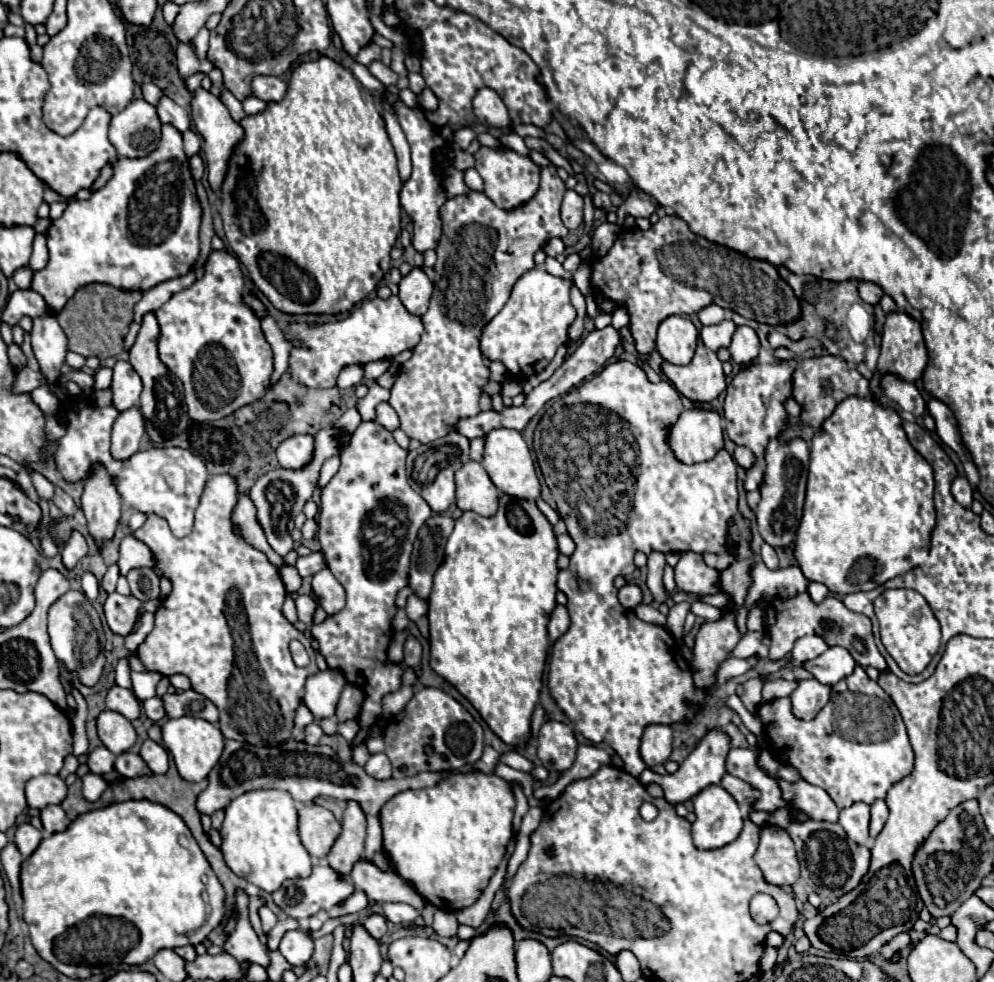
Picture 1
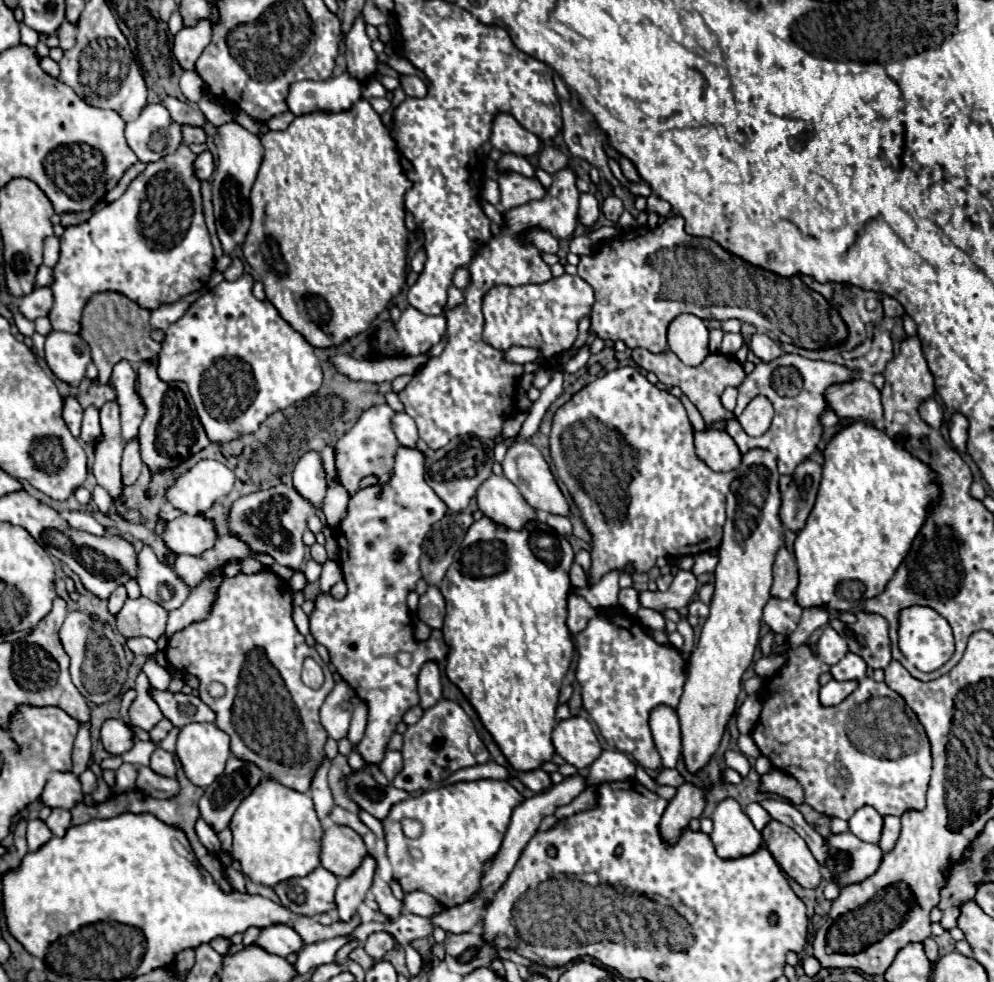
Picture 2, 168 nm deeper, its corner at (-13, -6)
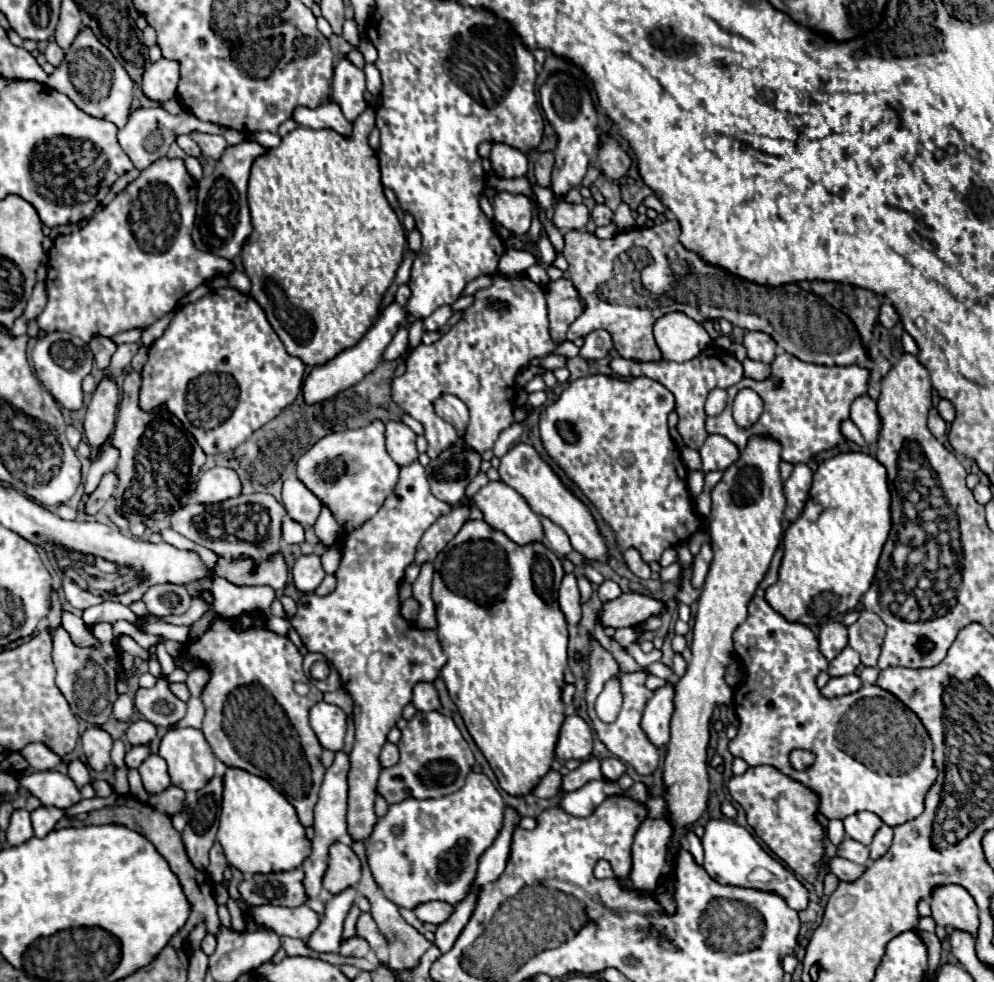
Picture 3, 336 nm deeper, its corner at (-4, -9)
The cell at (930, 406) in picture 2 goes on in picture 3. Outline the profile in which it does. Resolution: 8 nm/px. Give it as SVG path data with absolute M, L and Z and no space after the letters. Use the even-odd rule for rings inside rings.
M935 407L929 411L929 431L931 431L937 439L943 439L945 433L947 433L947 423L943 421L943 417L937 413Z

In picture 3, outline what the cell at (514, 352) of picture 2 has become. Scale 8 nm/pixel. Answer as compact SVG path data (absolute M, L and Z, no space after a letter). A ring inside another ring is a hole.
M566 340L557 347L553 354L572 358L579 355L579 350L573 342Z

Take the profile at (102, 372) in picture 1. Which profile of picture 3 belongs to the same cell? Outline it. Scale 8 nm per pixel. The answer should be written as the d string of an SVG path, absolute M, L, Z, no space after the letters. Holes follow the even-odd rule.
M111 377L99 381L85 415L85 435L91 447L101 447L115 429L115 415L119 405L119 387Z

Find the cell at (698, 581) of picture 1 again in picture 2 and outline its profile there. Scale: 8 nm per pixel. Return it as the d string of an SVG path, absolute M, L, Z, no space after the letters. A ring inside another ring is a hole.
M678 570L668 592L650 592L650 590L640 592L640 604L644 608L654 608L660 612L664 612L666 608L682 610L690 604L696 592L698 592L698 578L694 576L694 572Z

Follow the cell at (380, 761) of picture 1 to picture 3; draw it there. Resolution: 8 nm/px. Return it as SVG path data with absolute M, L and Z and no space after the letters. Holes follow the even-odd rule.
M387 741L387 743L383 745L383 751L381 751L379 759L381 759L381 765L383 765L383 767L395 765L397 759L399 759L399 749L397 749L397 745L393 745L393 743Z

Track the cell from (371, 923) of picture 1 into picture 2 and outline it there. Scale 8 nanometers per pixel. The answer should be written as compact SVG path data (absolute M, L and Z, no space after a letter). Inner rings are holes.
M374 932L374 934L370 934L368 936L368 940L366 940L366 952L372 956L372 958L376 958L376 960L380 960L386 952L390 952L392 948L396 946L396 942L394 942L394 938L392 938L392 934L390 932Z

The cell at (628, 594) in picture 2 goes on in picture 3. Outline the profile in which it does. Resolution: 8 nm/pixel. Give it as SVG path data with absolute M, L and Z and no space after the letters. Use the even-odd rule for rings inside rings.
M603 581L603 583L599 585L599 589L597 589L597 595L599 595L599 599L605 603L605 601L611 601L611 599L617 599L617 597L621 595L621 589L619 589L619 585L613 583L613 581Z

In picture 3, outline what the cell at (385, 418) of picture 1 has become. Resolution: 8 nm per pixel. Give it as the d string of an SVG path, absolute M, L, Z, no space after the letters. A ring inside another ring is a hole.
M389 421L385 425L385 429L387 429L385 431L387 453L391 455L391 459L401 467L417 461L417 457L419 457L417 447L415 447L417 435L405 423L397 423L397 421Z

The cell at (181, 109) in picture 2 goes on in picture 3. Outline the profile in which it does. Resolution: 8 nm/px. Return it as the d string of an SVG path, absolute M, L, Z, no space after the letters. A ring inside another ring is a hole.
M191 133L189 135L203 151L203 155L211 157L213 161L219 161L219 155L223 155L223 151L227 149L227 143L221 135L205 135L205 133Z

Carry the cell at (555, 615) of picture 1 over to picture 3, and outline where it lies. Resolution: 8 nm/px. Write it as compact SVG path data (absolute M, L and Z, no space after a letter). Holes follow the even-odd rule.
M565 573L559 589L559 605L567 617L567 623L579 623L581 619L581 603L579 603L579 589L575 573Z

